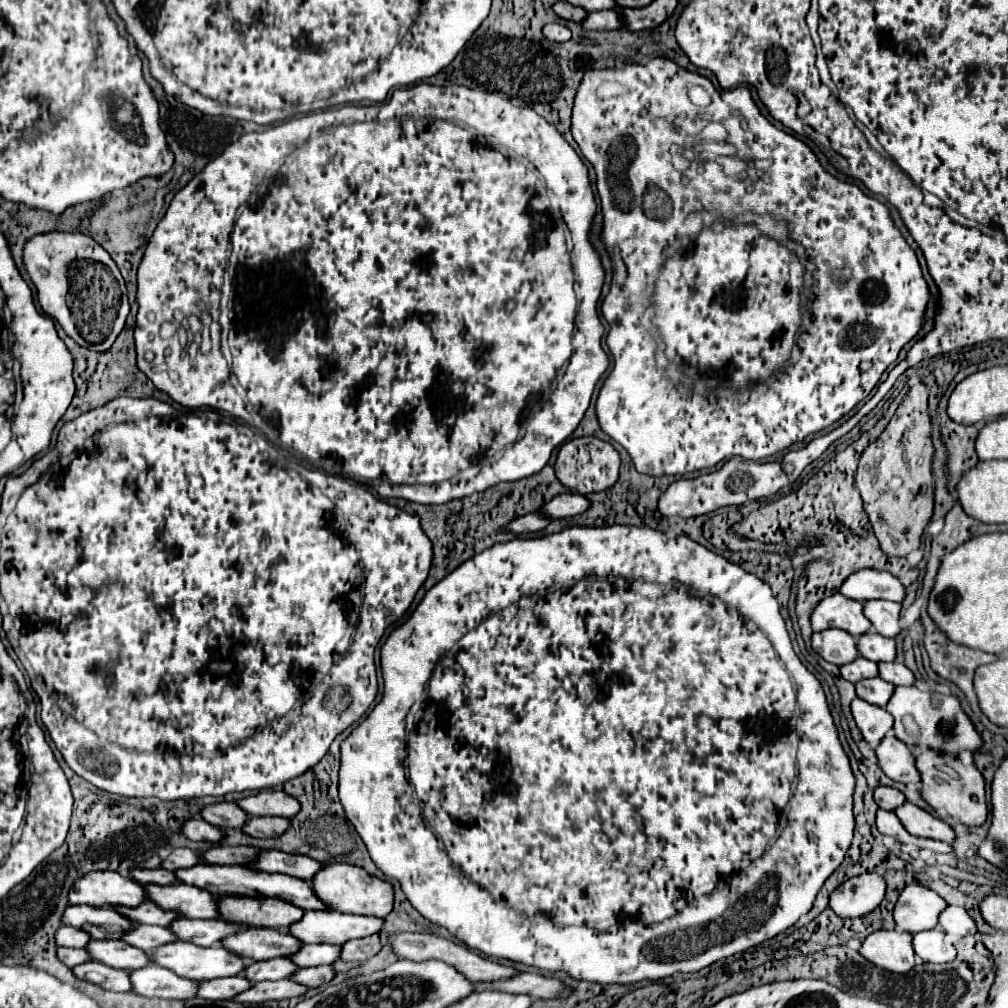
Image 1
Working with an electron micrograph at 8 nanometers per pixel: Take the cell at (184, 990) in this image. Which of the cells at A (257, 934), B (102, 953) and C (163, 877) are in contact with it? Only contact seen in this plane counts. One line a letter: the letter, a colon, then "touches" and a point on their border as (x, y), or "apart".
A: apart
B: touches (139, 967)
C: apart

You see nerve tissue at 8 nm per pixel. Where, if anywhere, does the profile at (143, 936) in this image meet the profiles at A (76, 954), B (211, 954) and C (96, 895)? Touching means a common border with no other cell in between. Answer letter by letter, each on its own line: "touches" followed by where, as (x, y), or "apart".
A: apart
B: touches (162, 944)
C: apart

